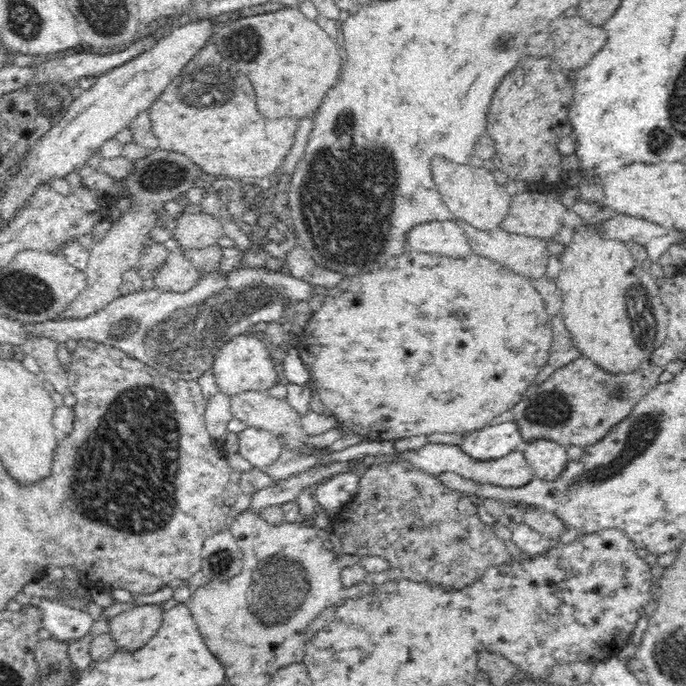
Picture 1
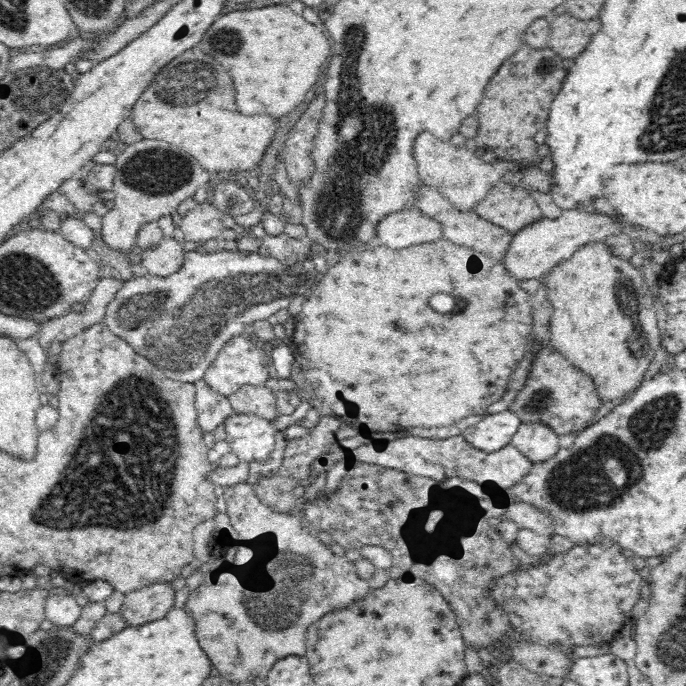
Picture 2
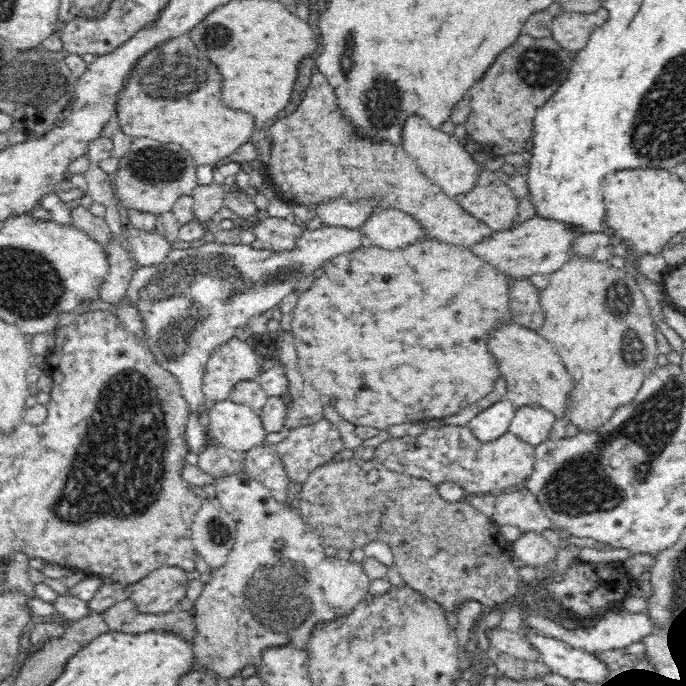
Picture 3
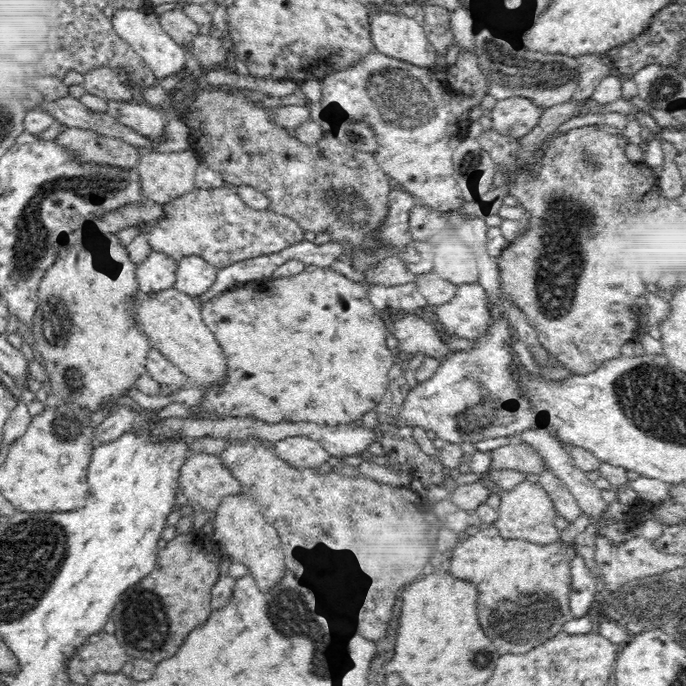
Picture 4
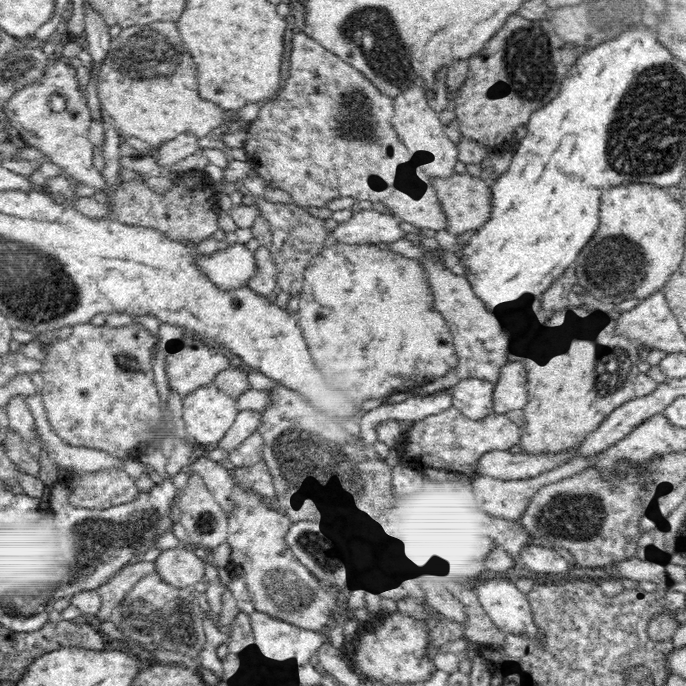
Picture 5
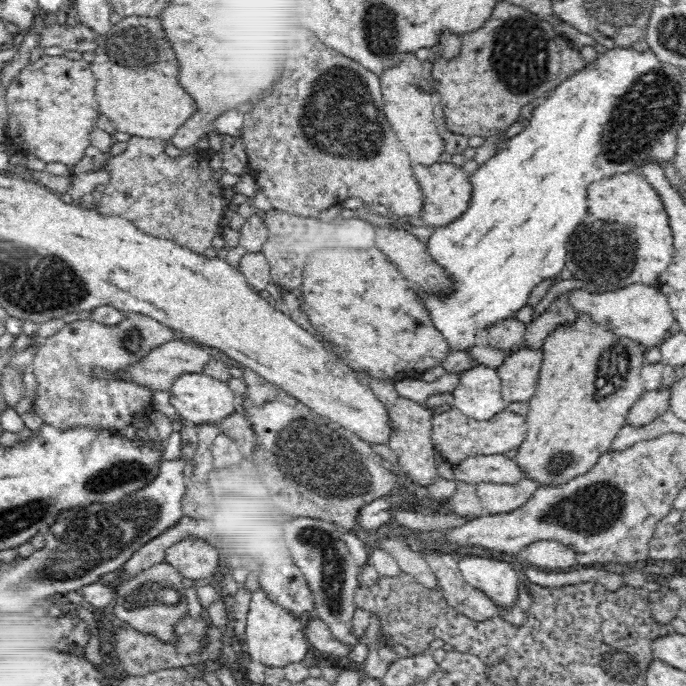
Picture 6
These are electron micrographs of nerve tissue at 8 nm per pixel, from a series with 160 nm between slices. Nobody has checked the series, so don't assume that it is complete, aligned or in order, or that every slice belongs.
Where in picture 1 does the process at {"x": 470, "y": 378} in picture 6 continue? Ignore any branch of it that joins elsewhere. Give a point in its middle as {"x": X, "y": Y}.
{"x": 497, "y": 441}

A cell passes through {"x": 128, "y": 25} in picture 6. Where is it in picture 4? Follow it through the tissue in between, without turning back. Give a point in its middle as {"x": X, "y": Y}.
{"x": 523, "y": 592}

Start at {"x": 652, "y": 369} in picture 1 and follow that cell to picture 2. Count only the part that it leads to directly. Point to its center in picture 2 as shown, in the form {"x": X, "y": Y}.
{"x": 558, "y": 394}

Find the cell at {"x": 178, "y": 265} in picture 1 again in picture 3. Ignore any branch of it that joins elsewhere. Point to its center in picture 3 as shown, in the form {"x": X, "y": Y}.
{"x": 150, "y": 249}

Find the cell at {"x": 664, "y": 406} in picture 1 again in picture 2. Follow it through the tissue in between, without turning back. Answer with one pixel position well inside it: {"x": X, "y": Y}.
{"x": 639, "y": 477}

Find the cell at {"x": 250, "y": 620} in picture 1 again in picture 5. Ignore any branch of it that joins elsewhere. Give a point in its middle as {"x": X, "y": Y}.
{"x": 281, "y": 585}

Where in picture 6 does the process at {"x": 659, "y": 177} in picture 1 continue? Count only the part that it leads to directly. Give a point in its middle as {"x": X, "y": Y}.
{"x": 627, "y": 239}

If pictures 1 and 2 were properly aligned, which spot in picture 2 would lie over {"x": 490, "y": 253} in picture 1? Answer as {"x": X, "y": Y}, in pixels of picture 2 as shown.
{"x": 478, "y": 245}

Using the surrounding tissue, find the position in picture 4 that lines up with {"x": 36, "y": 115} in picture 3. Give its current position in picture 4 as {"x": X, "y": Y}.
{"x": 643, "y": 562}

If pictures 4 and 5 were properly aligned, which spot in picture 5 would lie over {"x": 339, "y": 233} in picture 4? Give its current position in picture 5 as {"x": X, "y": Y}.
{"x": 335, "y": 450}

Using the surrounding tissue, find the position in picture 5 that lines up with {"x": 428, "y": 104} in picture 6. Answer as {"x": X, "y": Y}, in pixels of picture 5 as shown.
{"x": 434, "y": 109}

